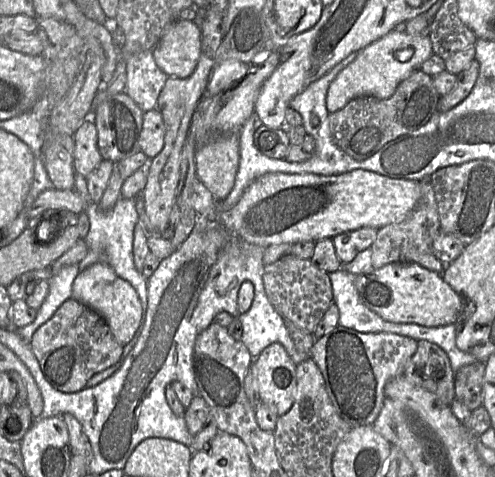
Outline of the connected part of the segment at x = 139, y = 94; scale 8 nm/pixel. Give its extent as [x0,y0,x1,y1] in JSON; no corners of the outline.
[126,50,168,111]

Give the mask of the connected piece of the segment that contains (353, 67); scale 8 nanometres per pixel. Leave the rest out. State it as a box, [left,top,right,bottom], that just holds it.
[326,29,433,113]

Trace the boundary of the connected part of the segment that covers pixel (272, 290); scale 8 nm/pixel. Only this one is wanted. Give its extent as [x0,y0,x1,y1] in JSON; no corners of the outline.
[263,254,334,334]

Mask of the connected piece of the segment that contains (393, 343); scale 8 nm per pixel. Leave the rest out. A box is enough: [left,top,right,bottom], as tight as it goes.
[310,326,418,428]

